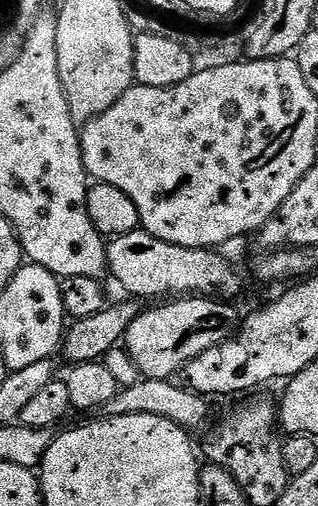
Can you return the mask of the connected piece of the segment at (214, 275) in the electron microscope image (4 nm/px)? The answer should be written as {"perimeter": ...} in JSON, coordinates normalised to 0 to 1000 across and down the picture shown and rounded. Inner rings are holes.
{"perimeter":[[[440,449],[399,464],[352,470],[336,490],[340,538],[349,547],[355,540],[358,551],[418,591],[519,591],[535,583],[692,583],[708,591],[733,591],[720,587],[745,587],[770,571],[770,555],[745,542],[742,528],[695,502],[704,498],[682,492],[616,492],[513,480],[513,472],[487,472],[487,464]]]}

